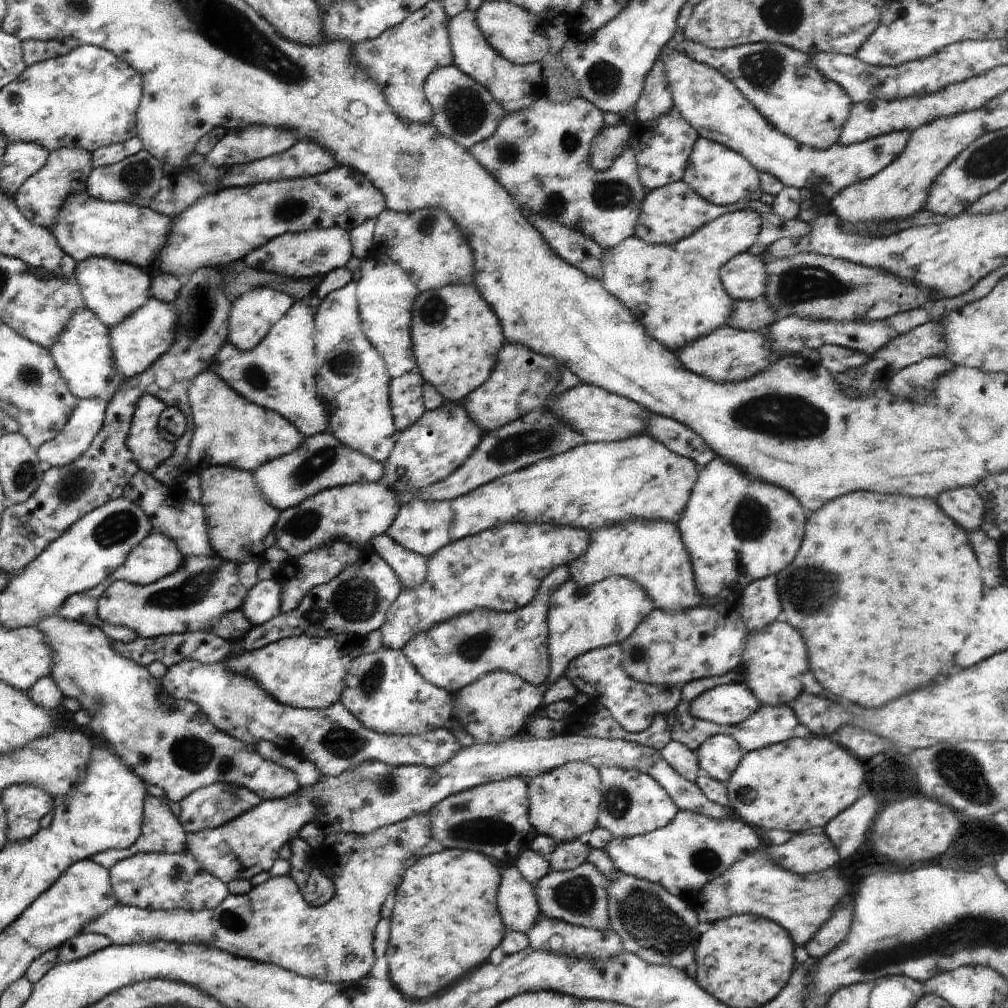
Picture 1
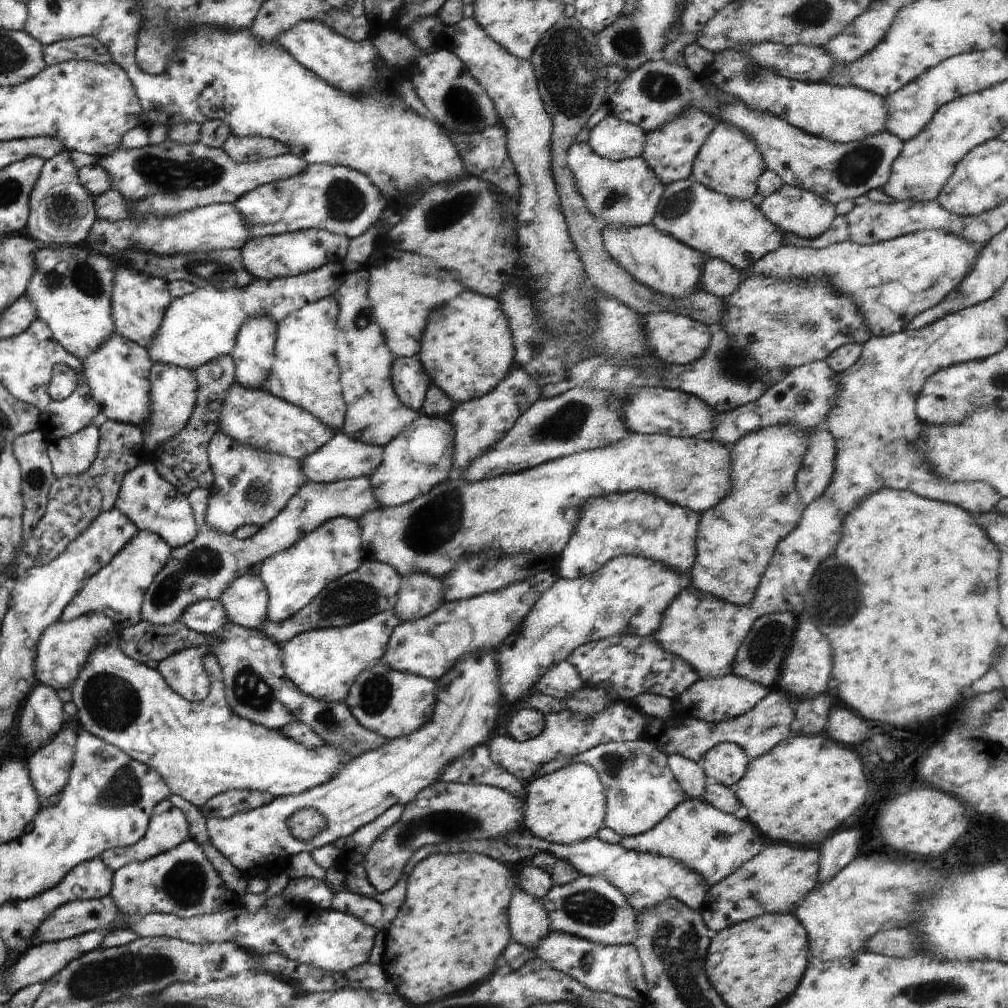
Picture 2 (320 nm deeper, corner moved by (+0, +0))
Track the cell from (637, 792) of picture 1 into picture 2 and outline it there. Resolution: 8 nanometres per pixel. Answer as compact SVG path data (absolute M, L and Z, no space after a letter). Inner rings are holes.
M633 742L600 743L575 754L572 763L590 765L602 781L607 807L603 826L621 837L633 837L656 826L675 806L688 798L667 765L667 754Z

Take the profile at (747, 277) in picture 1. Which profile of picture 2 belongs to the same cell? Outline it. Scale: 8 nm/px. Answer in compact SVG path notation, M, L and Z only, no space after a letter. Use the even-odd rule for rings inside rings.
M708 258L701 268L699 288L723 300L734 293L740 283L740 271L729 262Z

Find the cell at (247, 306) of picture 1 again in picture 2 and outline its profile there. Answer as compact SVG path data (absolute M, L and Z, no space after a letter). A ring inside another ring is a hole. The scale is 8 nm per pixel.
M256 317L239 330L230 356L235 364L235 380L249 389L262 389L275 356L277 322Z

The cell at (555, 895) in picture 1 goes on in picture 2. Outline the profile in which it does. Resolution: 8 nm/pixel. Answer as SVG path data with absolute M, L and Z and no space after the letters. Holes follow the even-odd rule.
M580 875L565 885L554 885L543 896L551 931L565 932L603 945L632 945L639 935L640 914L605 878Z

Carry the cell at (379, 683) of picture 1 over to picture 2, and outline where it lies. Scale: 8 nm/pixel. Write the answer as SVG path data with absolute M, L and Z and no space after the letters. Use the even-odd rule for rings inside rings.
M384 663L364 669L352 683L344 702L352 716L364 727L385 739L407 737L432 716L437 701L437 686L432 679L395 671Z

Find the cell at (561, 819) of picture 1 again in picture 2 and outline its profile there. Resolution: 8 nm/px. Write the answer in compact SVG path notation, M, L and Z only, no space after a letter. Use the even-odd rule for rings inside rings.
M568 763L526 784L523 823L542 840L561 845L596 837L603 827L607 800L599 774L584 763Z

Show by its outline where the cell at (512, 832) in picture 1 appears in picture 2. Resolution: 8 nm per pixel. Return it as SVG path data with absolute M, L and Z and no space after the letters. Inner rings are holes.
M440 779L405 805L400 820L369 847L364 860L367 878L378 892L386 892L402 881L402 866L420 847L503 837L518 830L520 822L523 822L524 806L524 799L498 787Z

